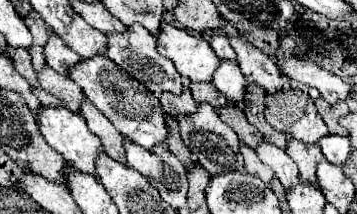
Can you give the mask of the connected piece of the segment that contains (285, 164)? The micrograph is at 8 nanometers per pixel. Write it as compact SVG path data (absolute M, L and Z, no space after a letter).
M262 140L260 146L256 148L256 154L264 164L268 164L274 170L276 178L282 182L282 186L286 190L300 182L300 174L296 170L296 164L292 162L292 158L282 148L272 146L268 140Z

